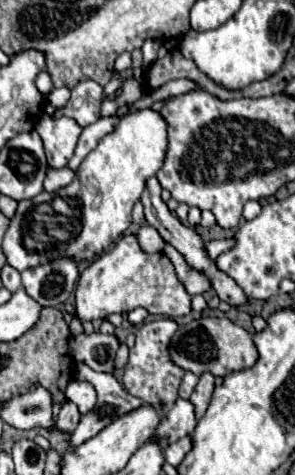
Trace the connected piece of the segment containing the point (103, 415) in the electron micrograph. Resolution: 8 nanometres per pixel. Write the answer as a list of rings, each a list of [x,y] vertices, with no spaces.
[[[108,375],[108,383],[98,383],[98,401],[96,407],[80,417],[78,427],[68,435],[70,449],[76,449],[80,443],[98,435],[106,425],[110,425],[116,417],[140,407],[144,401],[132,397],[114,375]]]

